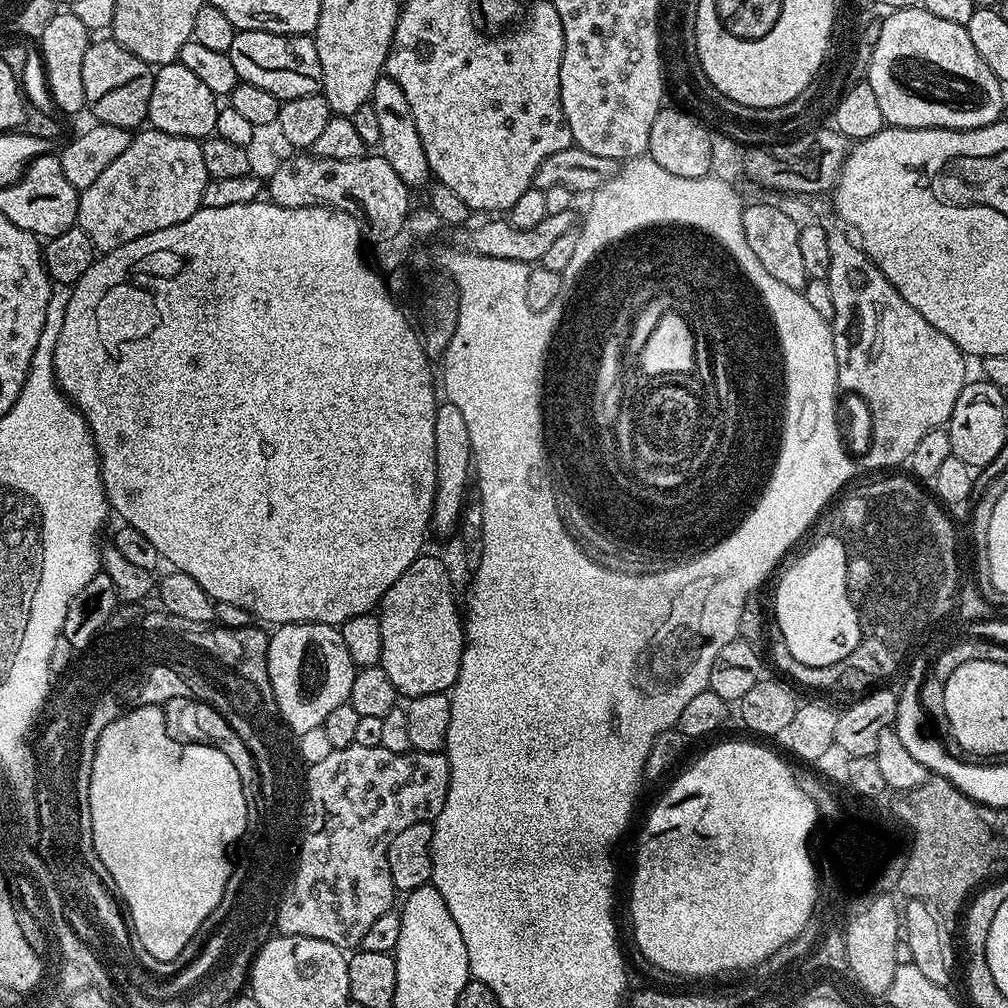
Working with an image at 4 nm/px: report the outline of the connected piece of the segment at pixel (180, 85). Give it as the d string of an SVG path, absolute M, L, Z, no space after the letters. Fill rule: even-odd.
M173 62L161 64L155 69L154 90L150 90L147 119L155 131L203 141L215 133L220 109L218 97L191 70L186 70L186 66Z

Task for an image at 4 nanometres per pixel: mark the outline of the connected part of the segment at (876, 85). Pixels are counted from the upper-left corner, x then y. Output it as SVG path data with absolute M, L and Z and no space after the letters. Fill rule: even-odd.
M897 8L881 22L881 33L867 68L866 83L874 90L885 125L893 128L984 128L1005 115L1005 85L982 62L967 27L945 22L923 8Z

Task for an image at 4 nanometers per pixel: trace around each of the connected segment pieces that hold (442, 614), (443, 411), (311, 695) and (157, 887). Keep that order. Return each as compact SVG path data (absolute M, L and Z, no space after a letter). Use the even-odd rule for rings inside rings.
M421 554L386 590L378 605L382 626L382 654L378 667L386 670L401 697L447 693L456 685L464 653L464 620L456 609L457 593L448 577L448 565L436 556Z
M440 402L436 405L436 413L434 414L434 458L436 459L436 493L434 494L434 506L432 507L431 527L435 531L437 528L440 532L455 533L466 505L466 497L469 495L469 493L467 494L468 480L470 484L474 461L472 459L472 447L470 446L470 433L466 431L466 421L462 418L458 406L447 402Z
M282 624L268 638L268 673L278 702L280 717L292 729L301 734L315 727L323 728L326 717L337 706L348 703L350 686L354 686L357 666L346 651L339 627L330 624Z
M129 708L120 713L116 720L110 721L98 738L96 753L92 762L92 773L88 783L88 802L90 804L90 822L94 843L104 852L105 863L120 870L114 874L121 883L124 894L132 904L136 916L137 927L140 928L144 944L148 944L148 952L156 952L156 956L174 956L180 944L192 936L192 928L208 916L208 908L220 900L220 887L224 885L224 876L228 876L228 844L240 836L240 828L244 828L244 796L240 796L240 785L236 781L236 772L232 772L232 764L220 756L220 752L208 752L208 748L167 747L168 736L164 736L164 720L160 720L160 712L152 712L152 708Z

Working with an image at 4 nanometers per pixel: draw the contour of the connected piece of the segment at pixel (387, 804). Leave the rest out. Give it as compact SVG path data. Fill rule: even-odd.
M374 746L333 748L321 761L311 764L312 801L315 801L316 817L311 831L300 844L300 859L296 861L296 874L292 886L284 893L280 908L276 911L275 931L281 936L322 938L342 950L352 950L360 945L366 930L382 914L393 911L398 893L390 878L388 851L392 840L406 826L435 821L446 802L446 790L450 786L450 766L444 752L405 753Z

